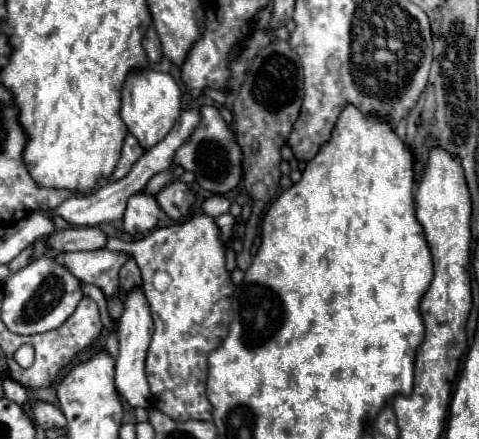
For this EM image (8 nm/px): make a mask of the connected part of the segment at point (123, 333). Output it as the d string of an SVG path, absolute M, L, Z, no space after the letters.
M133 289L125 297L125 311L117 323L119 335L119 357L115 361L115 389L131 407L149 407L149 383L145 379L145 355L149 349L149 339L153 333L153 319L149 313L149 303L141 289Z

